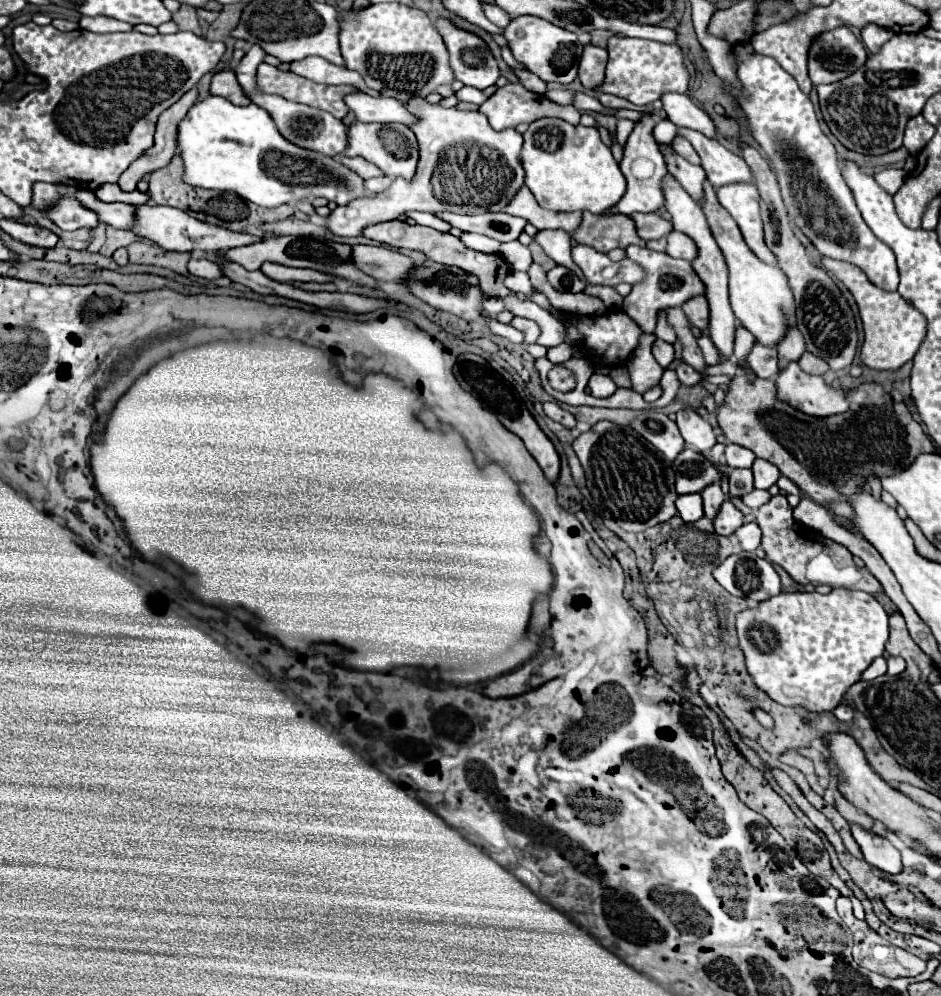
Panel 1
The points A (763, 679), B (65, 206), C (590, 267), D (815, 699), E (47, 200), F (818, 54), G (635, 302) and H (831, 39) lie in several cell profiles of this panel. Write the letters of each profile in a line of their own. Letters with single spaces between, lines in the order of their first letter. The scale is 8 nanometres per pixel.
A D
B
C
E
F H
G

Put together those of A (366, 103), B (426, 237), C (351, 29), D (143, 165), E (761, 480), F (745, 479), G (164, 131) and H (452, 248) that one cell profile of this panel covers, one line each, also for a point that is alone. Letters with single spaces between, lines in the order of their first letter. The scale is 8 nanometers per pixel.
A
B H
C
D G
E
F

